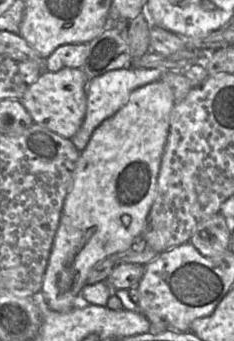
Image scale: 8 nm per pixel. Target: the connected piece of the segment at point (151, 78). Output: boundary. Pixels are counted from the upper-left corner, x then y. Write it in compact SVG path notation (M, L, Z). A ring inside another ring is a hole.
M124 67L118 70L108 71L100 76L91 78L87 84L87 107L86 114L78 132L71 138L71 141L82 152L94 130L107 118L113 116L120 110L128 101L130 93L144 85L152 83L161 79L166 69L152 68L152 69L135 69L132 67Z

